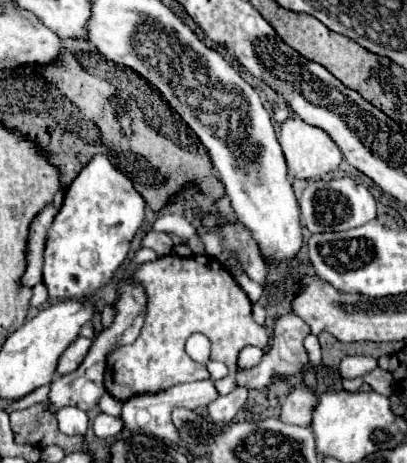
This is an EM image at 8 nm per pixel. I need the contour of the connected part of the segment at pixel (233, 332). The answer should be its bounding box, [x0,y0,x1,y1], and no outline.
[106,255,268,401]

